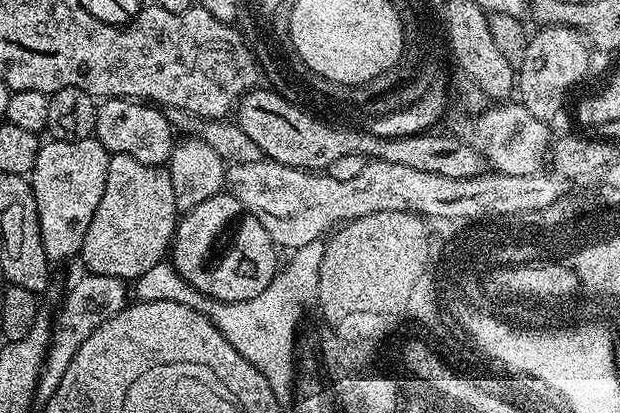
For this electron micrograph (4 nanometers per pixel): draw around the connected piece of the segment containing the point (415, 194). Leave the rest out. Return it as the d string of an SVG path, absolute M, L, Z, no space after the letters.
M262 159L255 163L229 165L227 189L239 203L243 203L247 212L261 220L261 225L273 236L274 245L295 251L307 243L322 240L330 230L344 222L371 215L373 209L411 208L438 214L500 215L554 207L562 200L560 197L565 189L561 185L564 184L557 174L545 174L541 171L529 175L494 172L493 177L447 179L447 175L430 175L427 171L402 167L400 163L369 159L355 179L331 179L317 171Z

